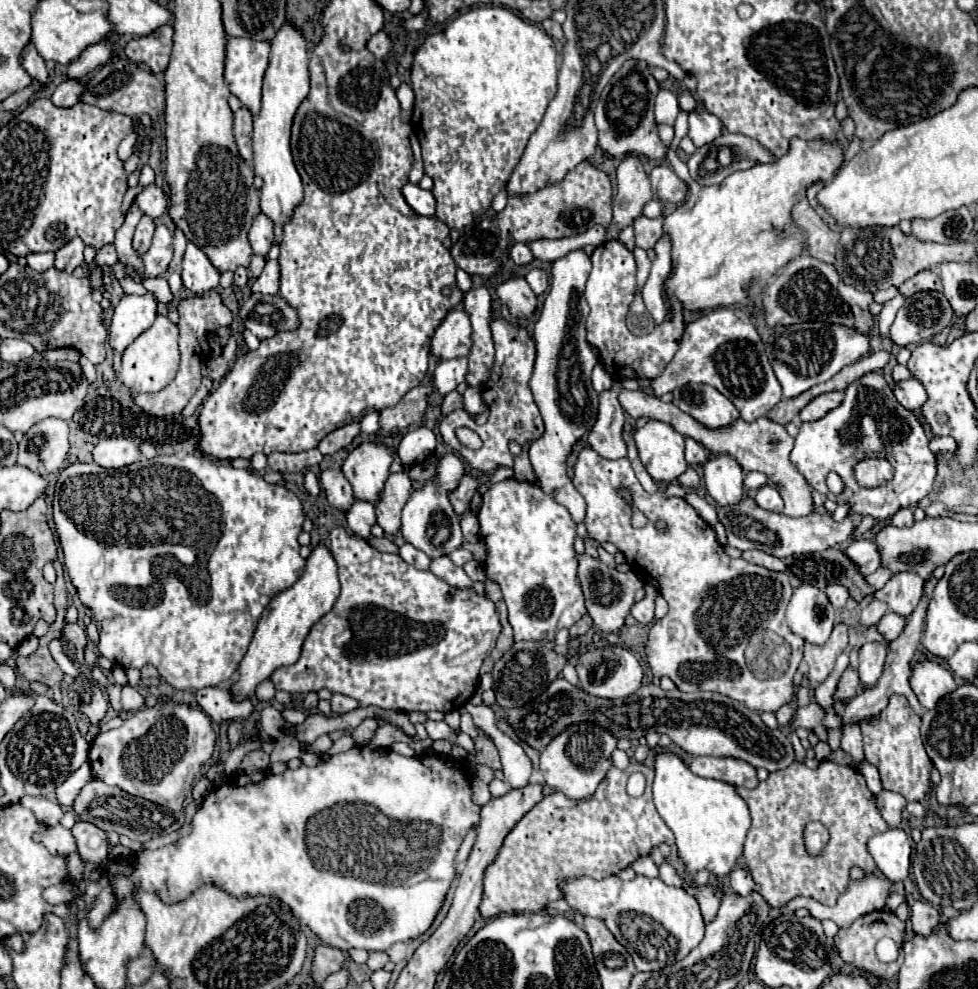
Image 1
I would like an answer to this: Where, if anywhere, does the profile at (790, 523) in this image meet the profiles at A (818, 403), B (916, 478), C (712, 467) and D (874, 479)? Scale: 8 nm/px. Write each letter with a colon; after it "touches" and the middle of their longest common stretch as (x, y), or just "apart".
A: apart
B: touches (856, 514)
C: touches (732, 504)
D: apart

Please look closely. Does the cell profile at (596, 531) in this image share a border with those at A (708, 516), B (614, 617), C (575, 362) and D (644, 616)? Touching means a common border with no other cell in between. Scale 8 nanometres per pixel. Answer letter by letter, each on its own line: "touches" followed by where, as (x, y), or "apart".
A: touches (697, 512)
B: touches (637, 576)
C: touches (583, 497)
D: touches (652, 586)

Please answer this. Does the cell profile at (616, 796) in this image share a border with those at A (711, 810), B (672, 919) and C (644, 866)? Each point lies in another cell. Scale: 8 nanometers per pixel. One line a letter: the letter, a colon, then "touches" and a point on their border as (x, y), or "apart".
A: touches (656, 807)
B: touches (581, 876)
C: touches (638, 858)

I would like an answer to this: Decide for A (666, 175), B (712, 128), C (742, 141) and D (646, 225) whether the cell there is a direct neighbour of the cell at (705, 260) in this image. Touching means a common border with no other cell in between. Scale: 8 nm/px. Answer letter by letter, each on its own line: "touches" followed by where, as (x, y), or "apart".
A: touches (684, 182)
B: touches (688, 124)
C: touches (725, 176)
D: touches (662, 226)

